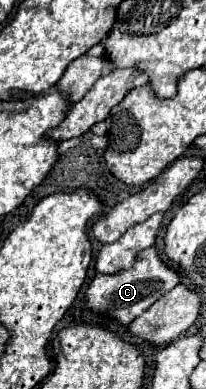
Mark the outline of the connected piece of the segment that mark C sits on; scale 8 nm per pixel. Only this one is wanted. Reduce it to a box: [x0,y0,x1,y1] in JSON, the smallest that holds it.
[86,246,180,324]

